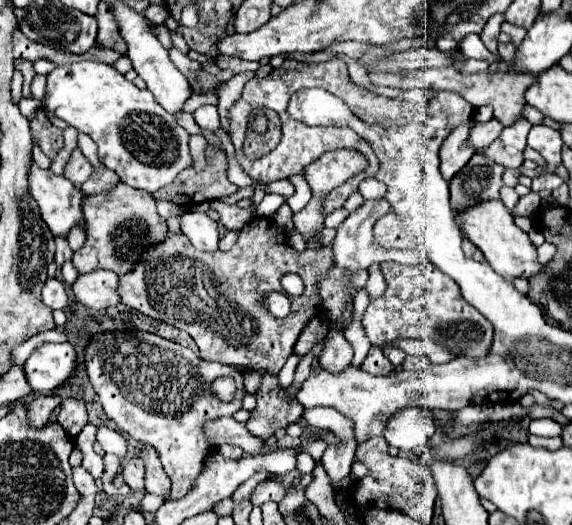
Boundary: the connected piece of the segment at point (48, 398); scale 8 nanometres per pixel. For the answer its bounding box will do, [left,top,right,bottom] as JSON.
[25,395,61,429]

